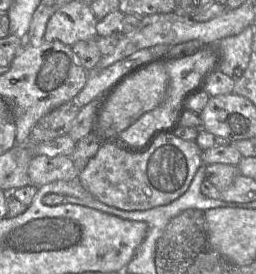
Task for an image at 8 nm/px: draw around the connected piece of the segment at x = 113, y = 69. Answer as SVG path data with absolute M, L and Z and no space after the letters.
M143 48L106 68L97 68L96 66L88 71L84 88L71 102L76 102L79 106L85 106L89 102L100 98L117 80L133 68L159 58L160 55L152 56L149 48Z

